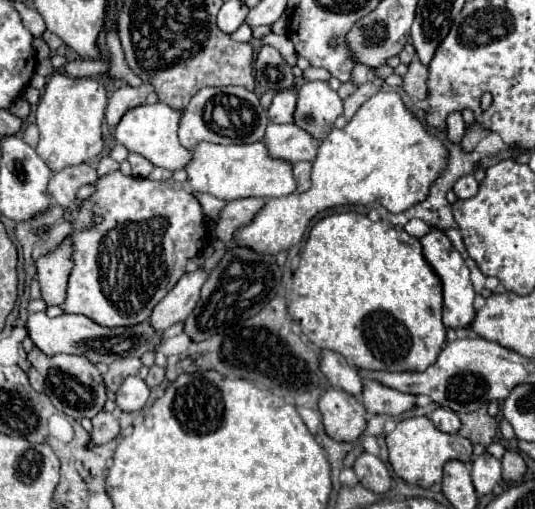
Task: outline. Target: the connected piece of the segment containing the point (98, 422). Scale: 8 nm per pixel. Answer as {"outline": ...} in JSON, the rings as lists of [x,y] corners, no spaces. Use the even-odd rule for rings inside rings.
{"outline":[[[99,412],[93,418],[93,444],[105,444],[119,436],[119,420],[113,412]]]}

